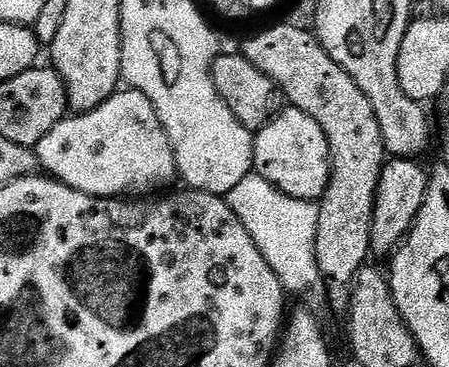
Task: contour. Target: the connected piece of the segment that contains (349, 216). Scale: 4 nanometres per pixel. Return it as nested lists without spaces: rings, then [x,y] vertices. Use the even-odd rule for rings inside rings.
[[[286,23],[271,25],[260,33],[255,33],[241,46],[241,52],[257,71],[265,71],[269,79],[273,79],[280,94],[287,97],[294,108],[305,111],[305,115],[313,115],[317,123],[321,123],[321,131],[329,139],[329,151],[331,152],[331,178],[327,184],[327,190],[319,198],[319,218],[317,219],[317,243],[315,254],[317,255],[317,267],[322,278],[321,285],[327,288],[327,301],[331,309],[339,315],[346,314],[351,306],[351,288],[355,282],[357,271],[368,264],[372,256],[371,251],[371,227],[373,225],[373,207],[377,195],[377,183],[381,179],[381,171],[389,154],[381,139],[381,127],[377,123],[377,115],[373,115],[373,107],[369,99],[365,99],[365,91],[353,83],[351,76],[343,70],[325,51],[325,47],[319,42],[318,37],[309,29],[293,27]]]

